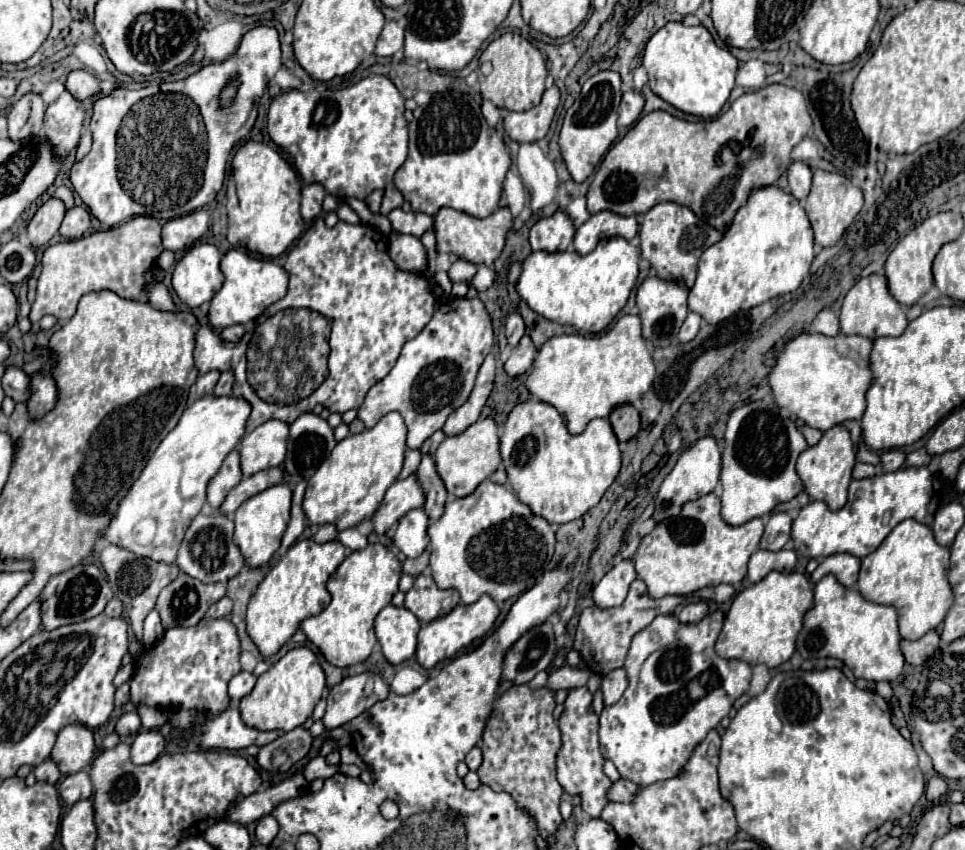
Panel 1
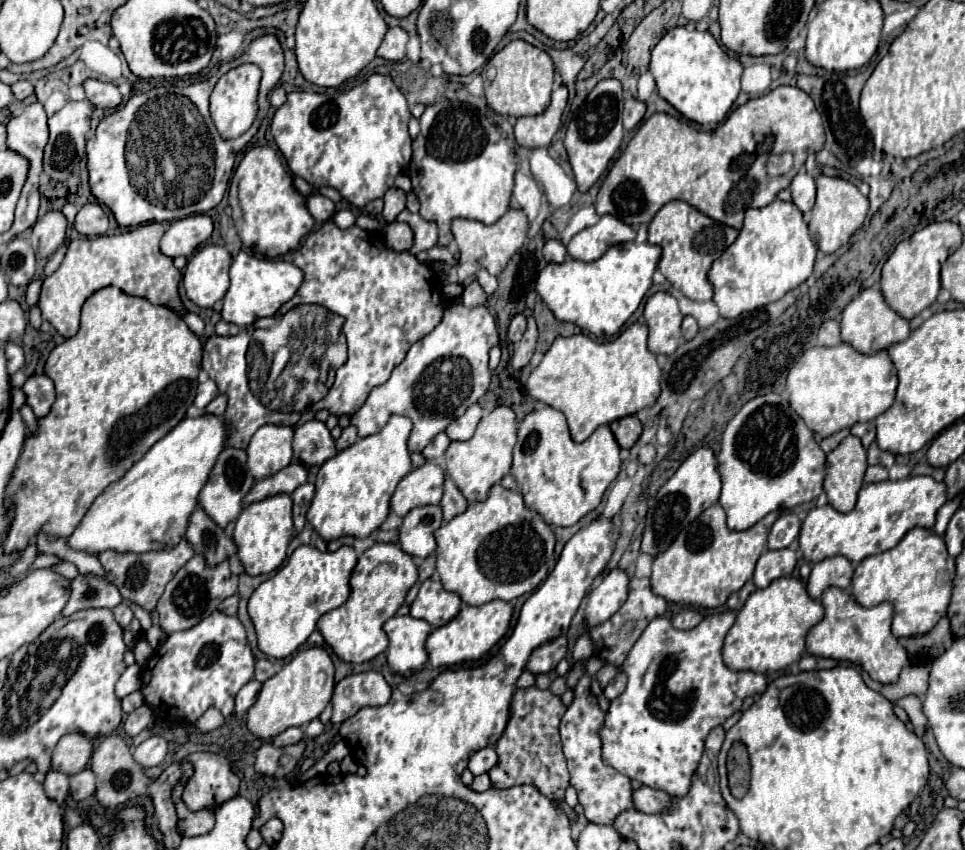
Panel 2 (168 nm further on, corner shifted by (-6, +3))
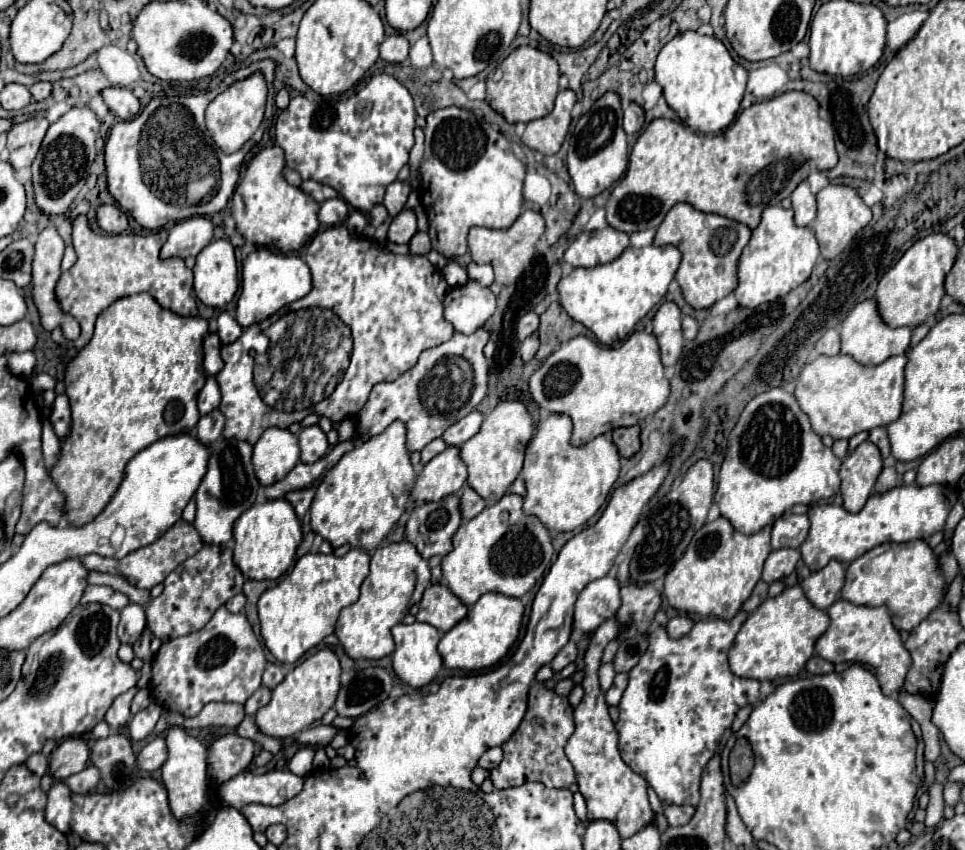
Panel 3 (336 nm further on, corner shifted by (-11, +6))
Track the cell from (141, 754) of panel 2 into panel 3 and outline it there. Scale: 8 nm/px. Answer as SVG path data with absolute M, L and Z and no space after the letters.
M157 736L149 744L145 744L145 748L137 756L139 768L147 770L147 772L159 770L165 764L165 760L167 760L167 746L165 746L163 736Z

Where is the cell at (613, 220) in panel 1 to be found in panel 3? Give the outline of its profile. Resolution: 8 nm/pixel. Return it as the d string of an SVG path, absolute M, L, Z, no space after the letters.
M607 226L597 232L581 232L577 240L565 250L563 260L573 268L593 268L613 262L629 246L629 236Z

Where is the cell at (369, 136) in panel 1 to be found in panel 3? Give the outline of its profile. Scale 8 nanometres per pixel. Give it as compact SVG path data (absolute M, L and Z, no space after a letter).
M377 74L369 80L365 88L347 100L325 100L321 104L309 102L305 96L291 98L289 106L279 114L275 124L275 142L285 152L285 162L289 168L297 170L303 180L315 180L327 184L339 192L339 196L349 202L359 212L369 212L373 206L383 202L385 190L397 180L399 170L407 164L409 152L413 148L415 130L415 108L413 98L407 88L389 74Z

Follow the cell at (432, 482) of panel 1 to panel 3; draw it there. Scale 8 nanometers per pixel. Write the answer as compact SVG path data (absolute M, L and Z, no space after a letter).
M465 488L461 492L461 512L463 512L463 520L471 520L475 518L483 508L487 506L487 502L473 490L473 488Z

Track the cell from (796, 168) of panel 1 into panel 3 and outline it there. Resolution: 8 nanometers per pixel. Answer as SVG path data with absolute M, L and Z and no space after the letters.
M801 182L795 192L791 194L793 210L795 210L795 224L809 226L815 220L815 196L809 190L807 182Z

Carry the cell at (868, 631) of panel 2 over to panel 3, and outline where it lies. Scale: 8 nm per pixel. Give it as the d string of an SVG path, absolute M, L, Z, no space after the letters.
M837 600L829 608L829 618L831 624L827 632L815 644L817 654L833 664L841 664L841 662L867 664L875 670L883 694L885 696L897 694L903 688L907 670L911 666L911 654L903 646L899 632L893 628L889 610L885 606L869 608L869 606L851 604L847 600Z

